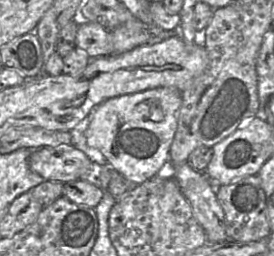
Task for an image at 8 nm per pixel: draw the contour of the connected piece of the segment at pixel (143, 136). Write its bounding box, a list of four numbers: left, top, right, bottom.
[85,87,182,185]

